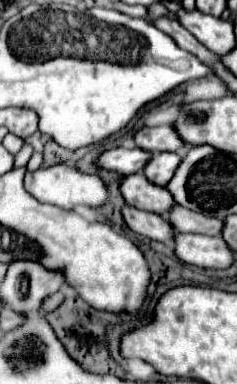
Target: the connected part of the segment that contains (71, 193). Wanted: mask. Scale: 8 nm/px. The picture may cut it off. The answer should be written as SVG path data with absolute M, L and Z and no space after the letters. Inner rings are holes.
M56 163L56 165L50 165L50 167L40 167L36 171L28 171L26 177L24 177L24 187L40 203L56 205L56 207L66 209L66 211L72 211L78 205L98 209L108 201L108 185L102 181L100 175L84 173L78 167L70 167L66 163Z

